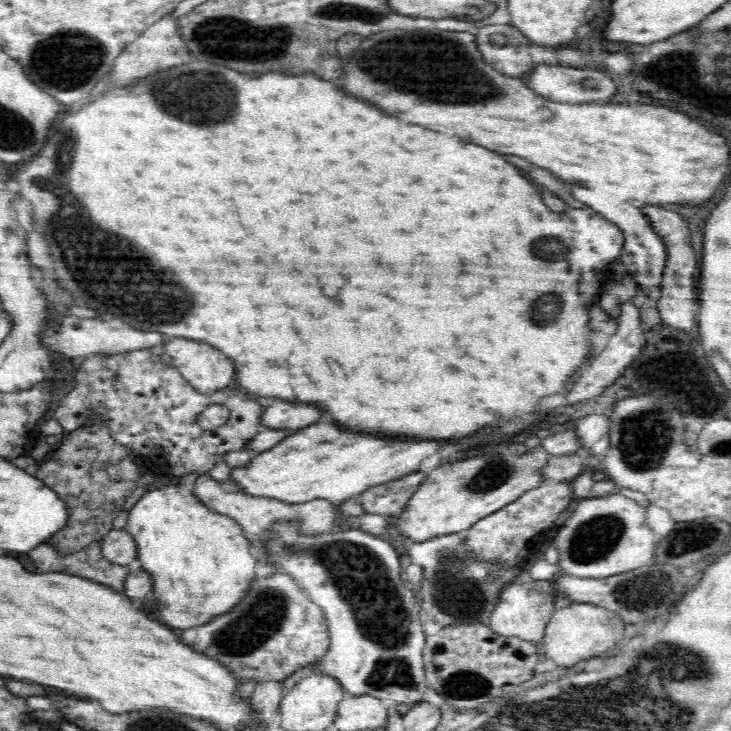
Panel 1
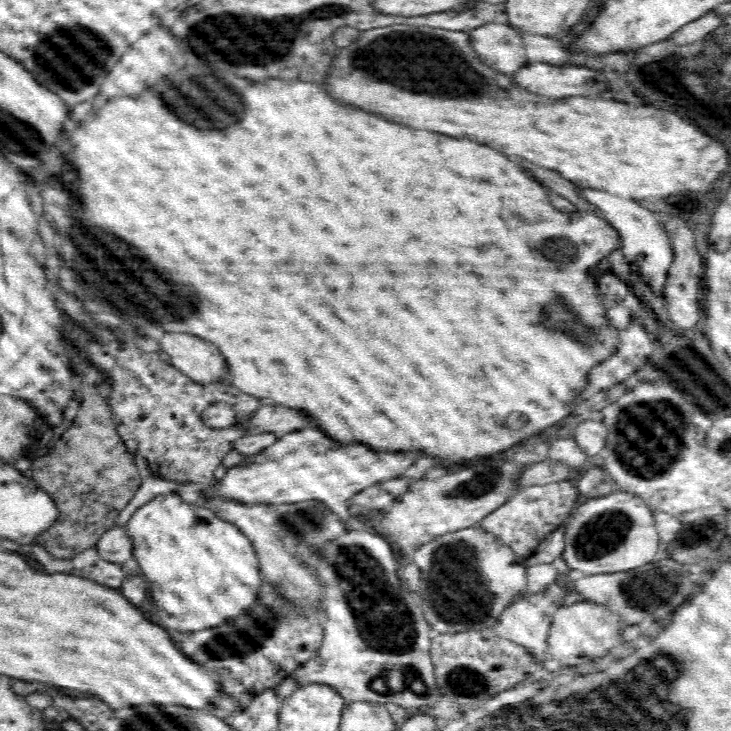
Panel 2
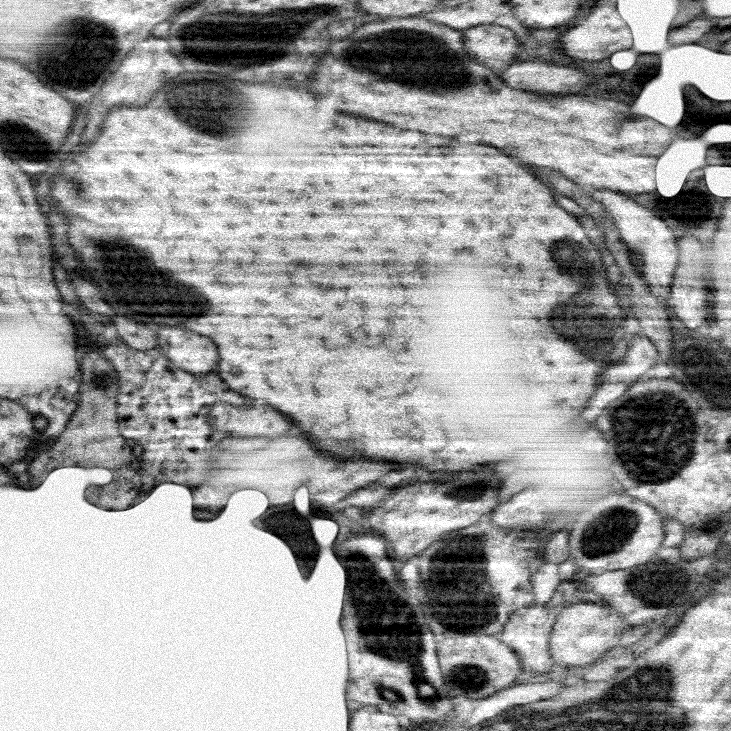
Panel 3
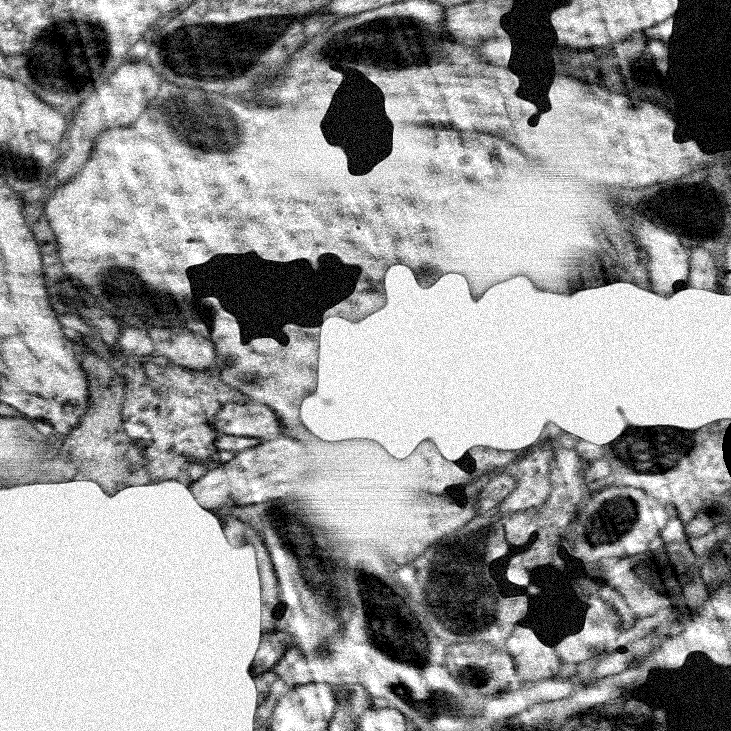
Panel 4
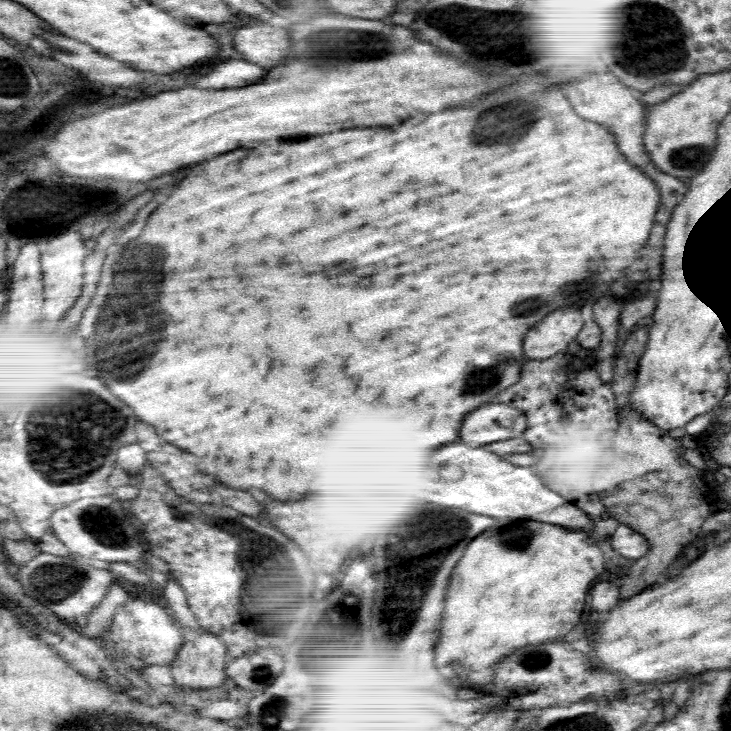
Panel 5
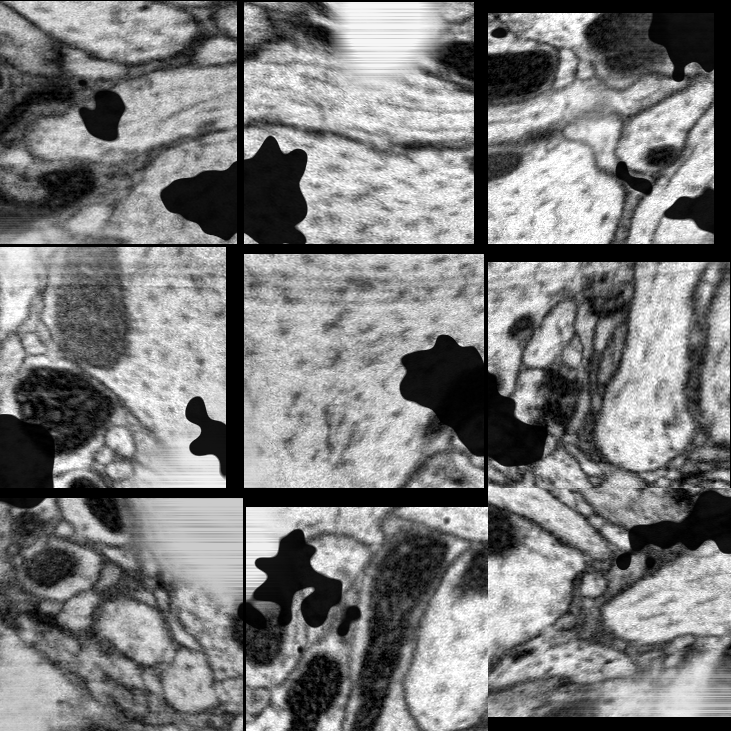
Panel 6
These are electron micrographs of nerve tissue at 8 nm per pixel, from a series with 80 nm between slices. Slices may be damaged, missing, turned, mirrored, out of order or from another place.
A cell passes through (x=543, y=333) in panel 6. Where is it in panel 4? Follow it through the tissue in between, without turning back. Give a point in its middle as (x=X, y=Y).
(x=181, y=349)

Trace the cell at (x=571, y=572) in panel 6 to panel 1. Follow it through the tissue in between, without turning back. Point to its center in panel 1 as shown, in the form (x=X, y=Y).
(x=200, y=564)

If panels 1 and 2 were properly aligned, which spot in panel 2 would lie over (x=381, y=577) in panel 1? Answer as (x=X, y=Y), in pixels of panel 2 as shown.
(x=381, y=577)

